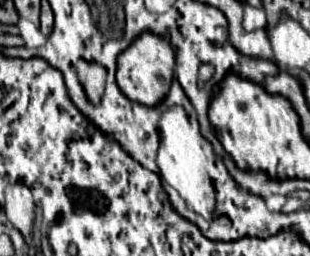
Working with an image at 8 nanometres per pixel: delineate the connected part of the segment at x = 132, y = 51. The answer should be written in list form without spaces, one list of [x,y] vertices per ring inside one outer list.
[[[142,33],[124,49],[118,57],[118,71],[116,81],[120,91],[142,105],[158,105],[164,95],[168,93],[168,87],[172,83],[172,71],[174,71],[174,49],[164,37],[156,37],[156,33]]]

